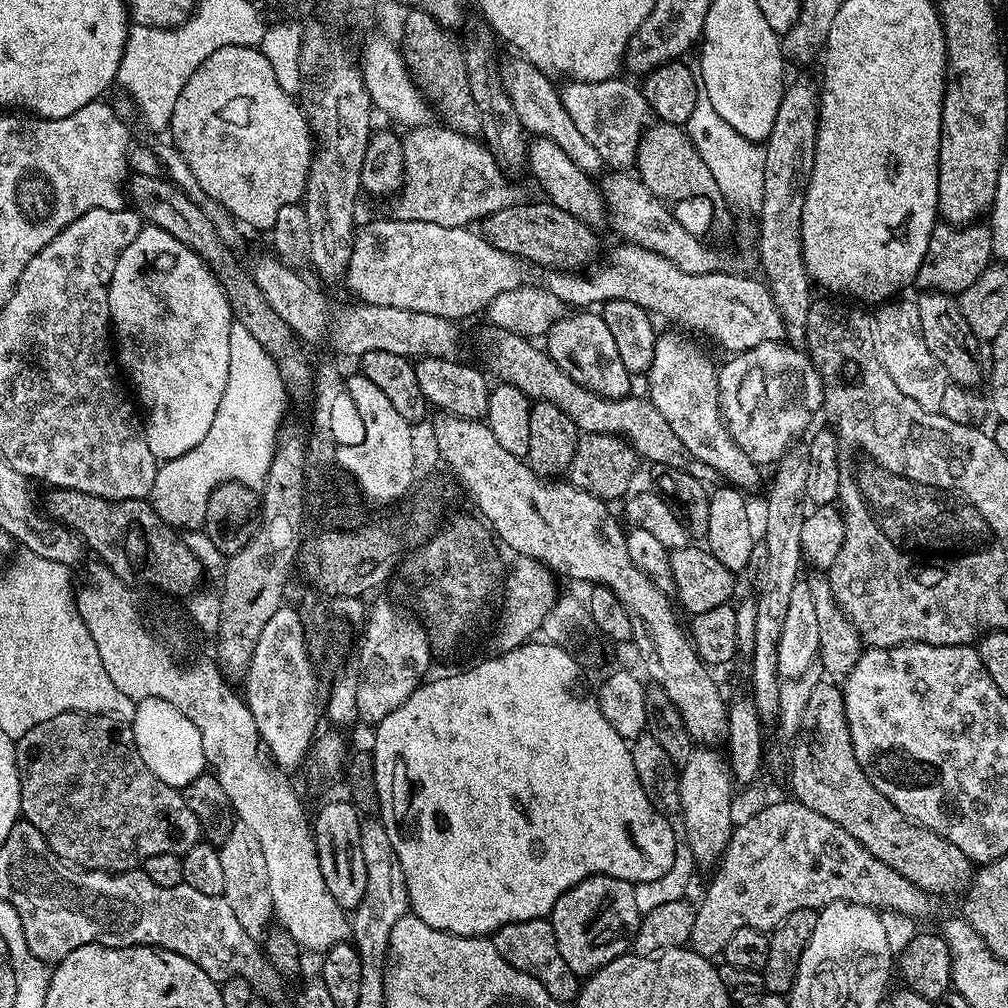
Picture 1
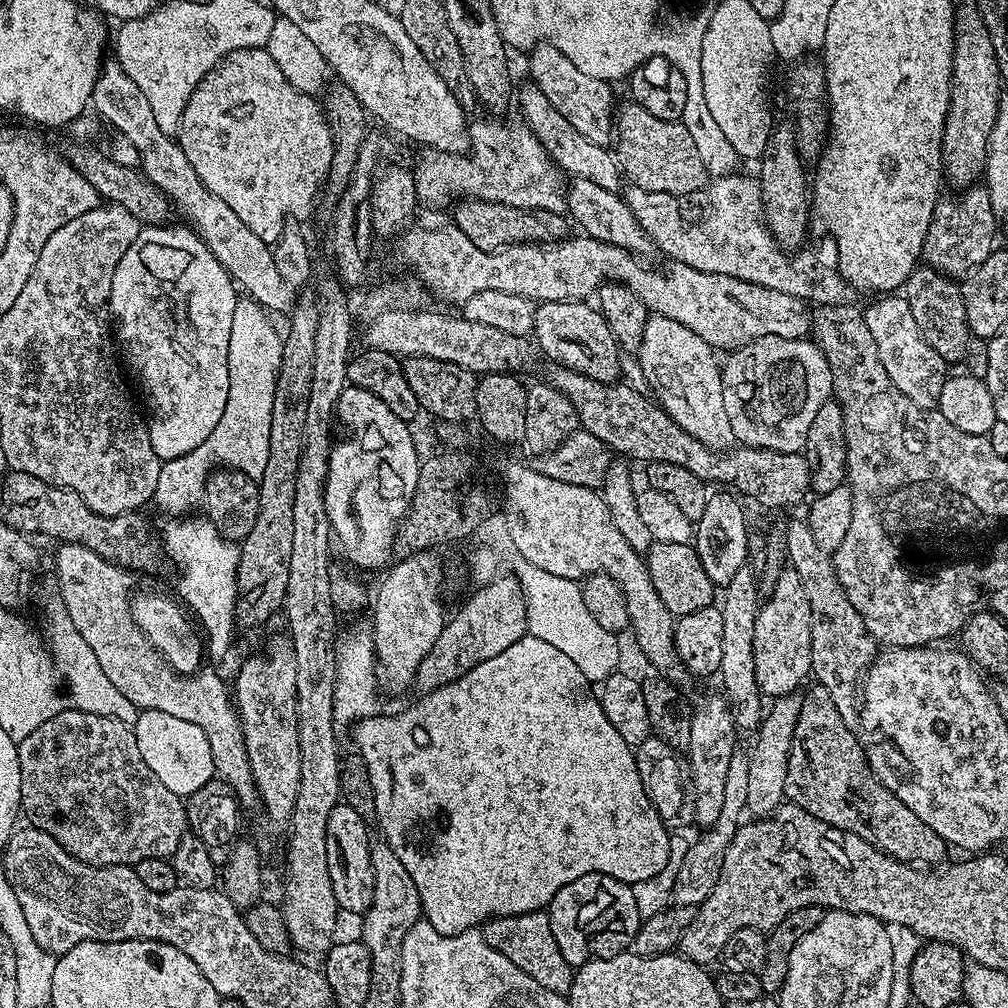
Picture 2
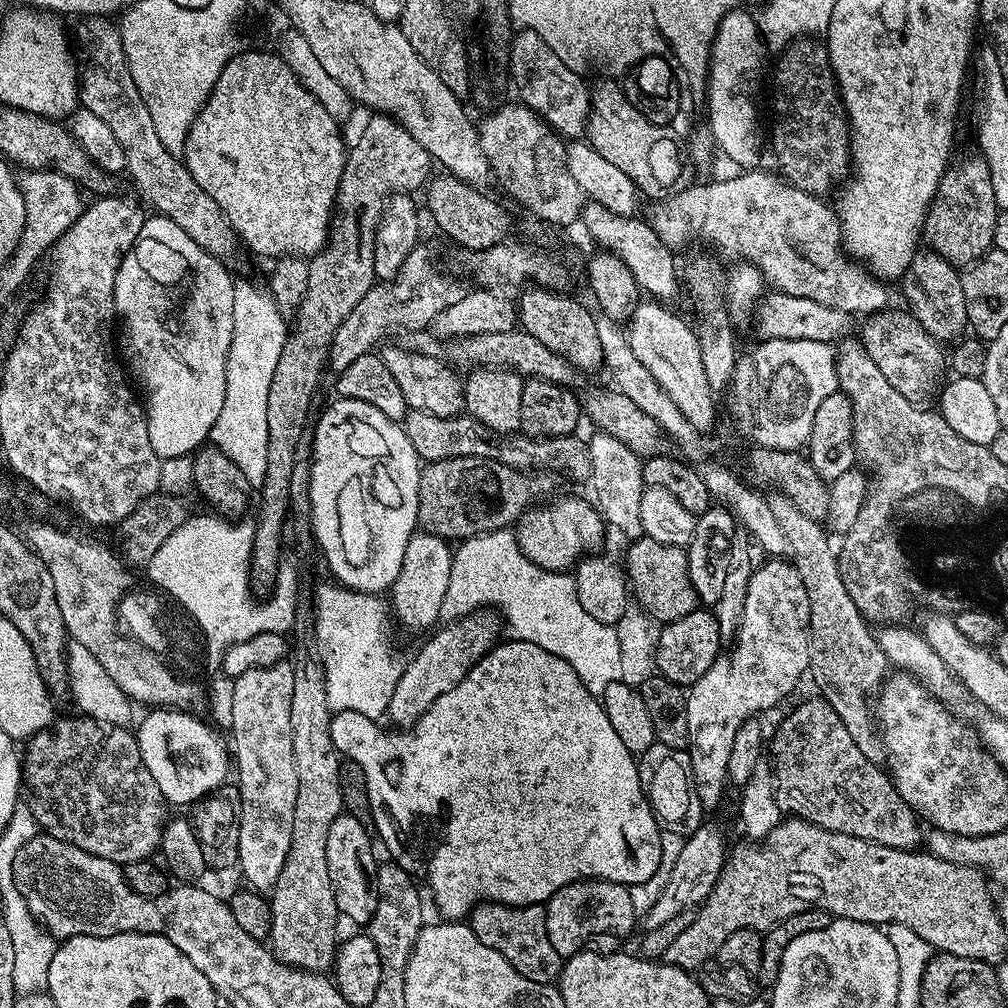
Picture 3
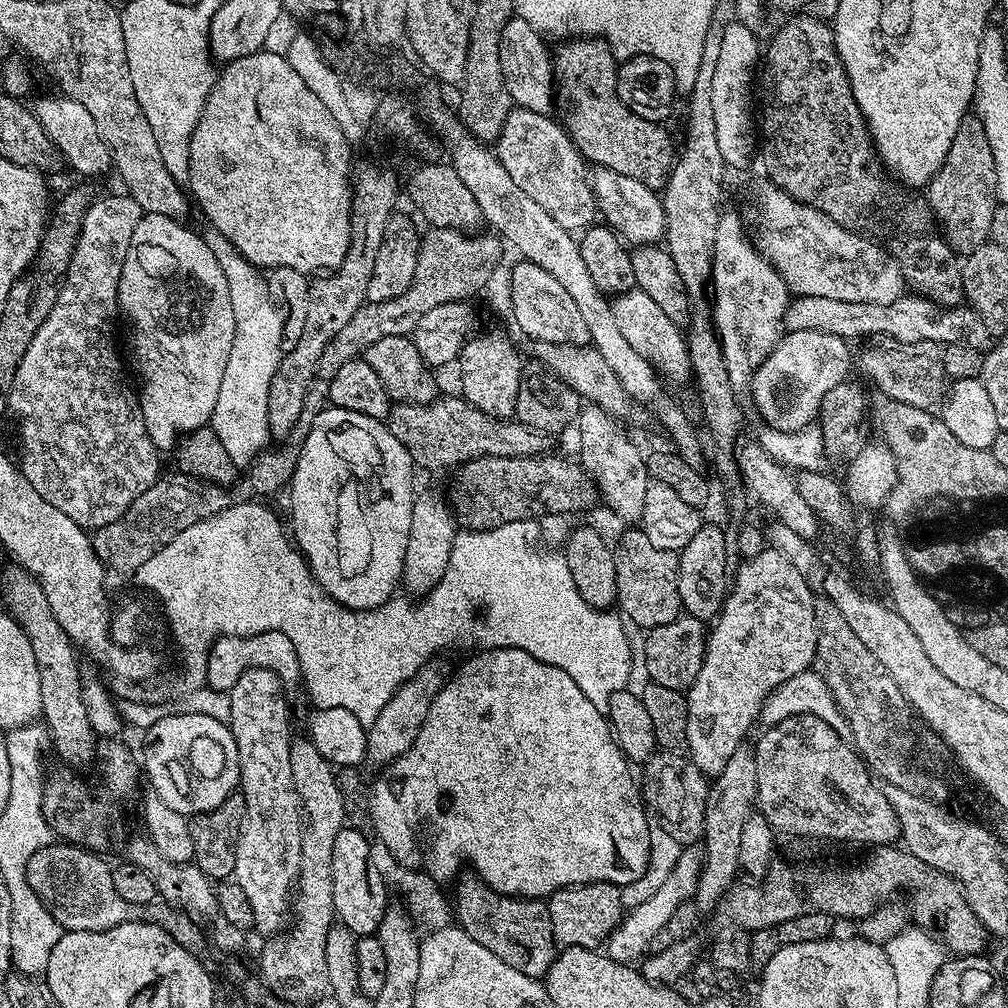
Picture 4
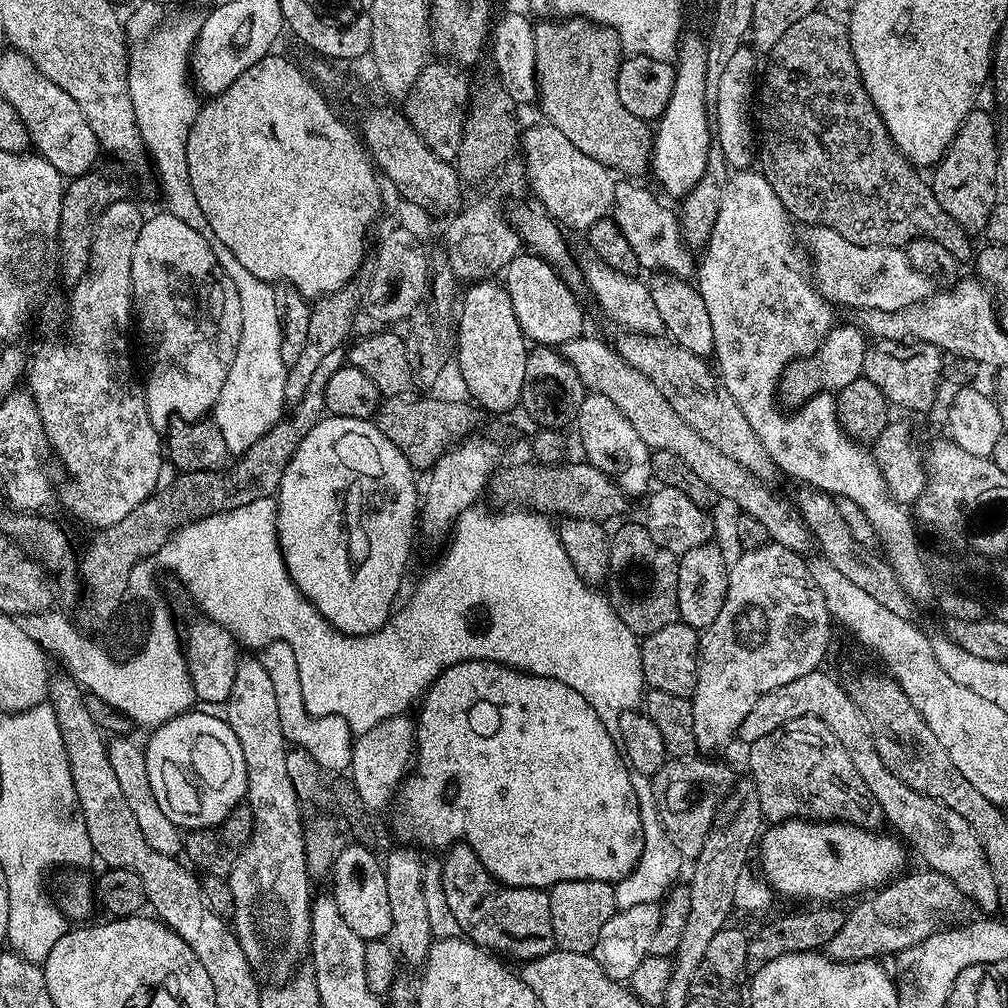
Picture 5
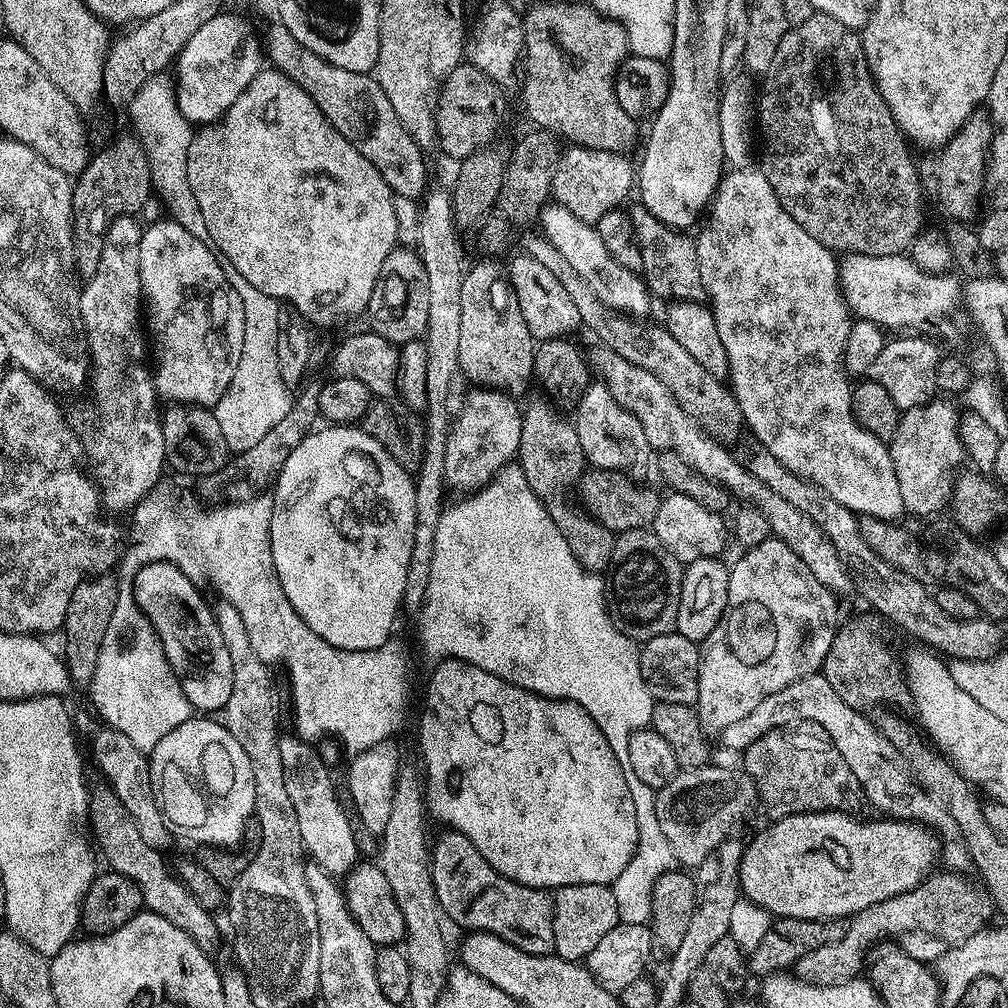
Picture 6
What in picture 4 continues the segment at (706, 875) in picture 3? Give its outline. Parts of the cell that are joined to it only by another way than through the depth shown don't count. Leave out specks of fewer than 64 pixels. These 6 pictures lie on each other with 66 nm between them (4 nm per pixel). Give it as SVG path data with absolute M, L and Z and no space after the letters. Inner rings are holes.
M699 843L681 847L678 862L674 866L674 870L670 870L666 882L662 882L662 887L651 898L646 898L646 902L642 902L642 906L631 908L627 915L621 919L617 928L608 935L606 955L612 960L617 960L619 964L632 964L636 962L636 959L639 961L651 949L654 934L658 934L658 930L662 930L662 926L666 926L666 922L670 922L674 910L678 910L678 906L689 903L695 897L700 875L703 872L703 847Z

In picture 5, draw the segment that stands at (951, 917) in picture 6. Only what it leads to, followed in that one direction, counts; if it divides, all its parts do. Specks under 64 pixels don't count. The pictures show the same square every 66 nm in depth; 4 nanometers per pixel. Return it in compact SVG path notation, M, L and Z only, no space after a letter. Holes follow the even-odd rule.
M909 871L861 899L861 904L845 915L842 930L828 944L827 955L838 961L854 961L884 958L887 952L899 954L930 938L943 920L958 915L966 905L962 890L946 874L923 871Z

